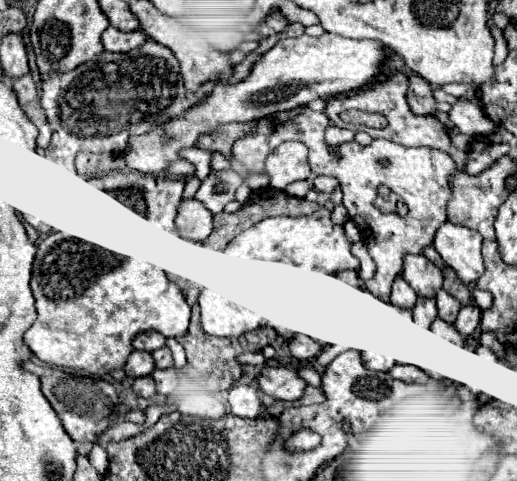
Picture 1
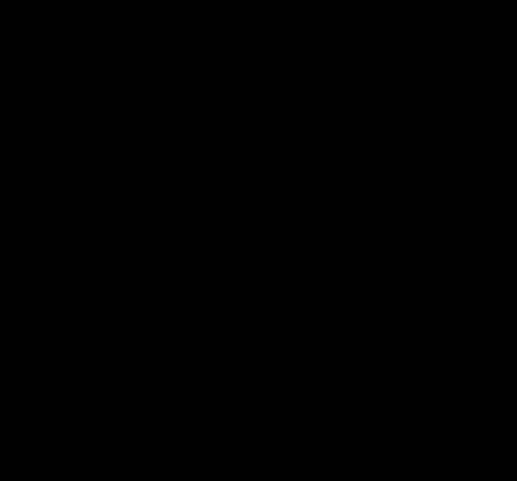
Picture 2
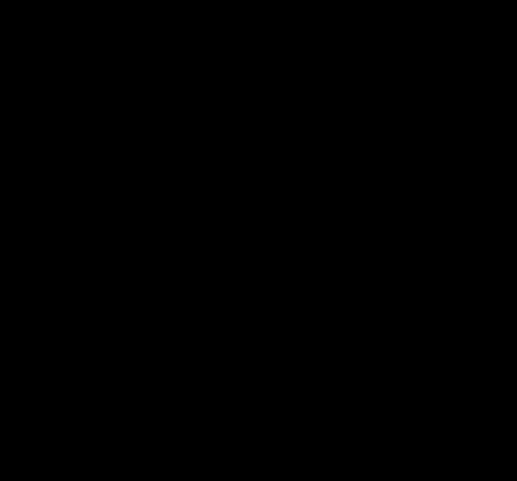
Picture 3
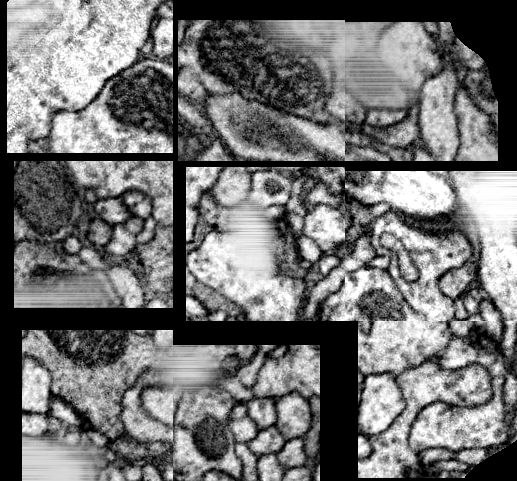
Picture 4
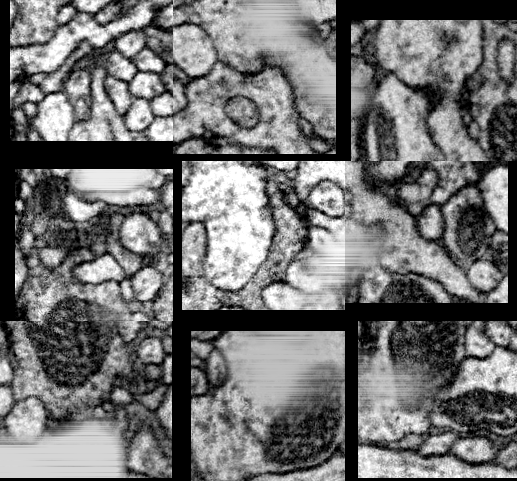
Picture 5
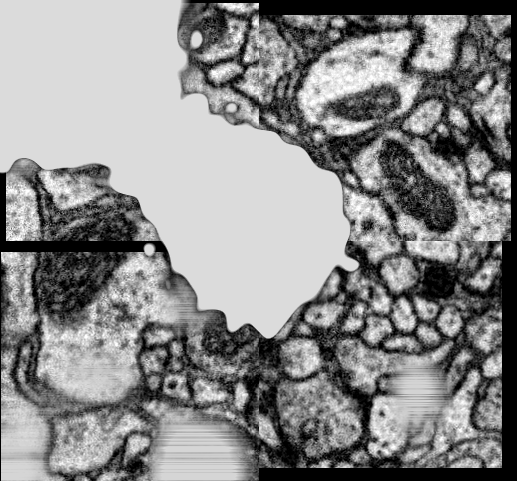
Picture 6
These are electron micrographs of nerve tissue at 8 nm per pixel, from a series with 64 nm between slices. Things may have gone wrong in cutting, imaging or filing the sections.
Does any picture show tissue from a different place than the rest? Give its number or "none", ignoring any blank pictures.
none

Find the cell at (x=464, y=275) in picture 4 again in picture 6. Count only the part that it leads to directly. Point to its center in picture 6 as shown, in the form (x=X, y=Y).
(x=429, y=113)

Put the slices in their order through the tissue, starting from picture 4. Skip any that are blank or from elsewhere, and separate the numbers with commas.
4, 1, 5, 6

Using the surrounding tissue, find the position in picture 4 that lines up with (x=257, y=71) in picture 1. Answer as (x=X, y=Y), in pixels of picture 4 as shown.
(x=345, y=156)

